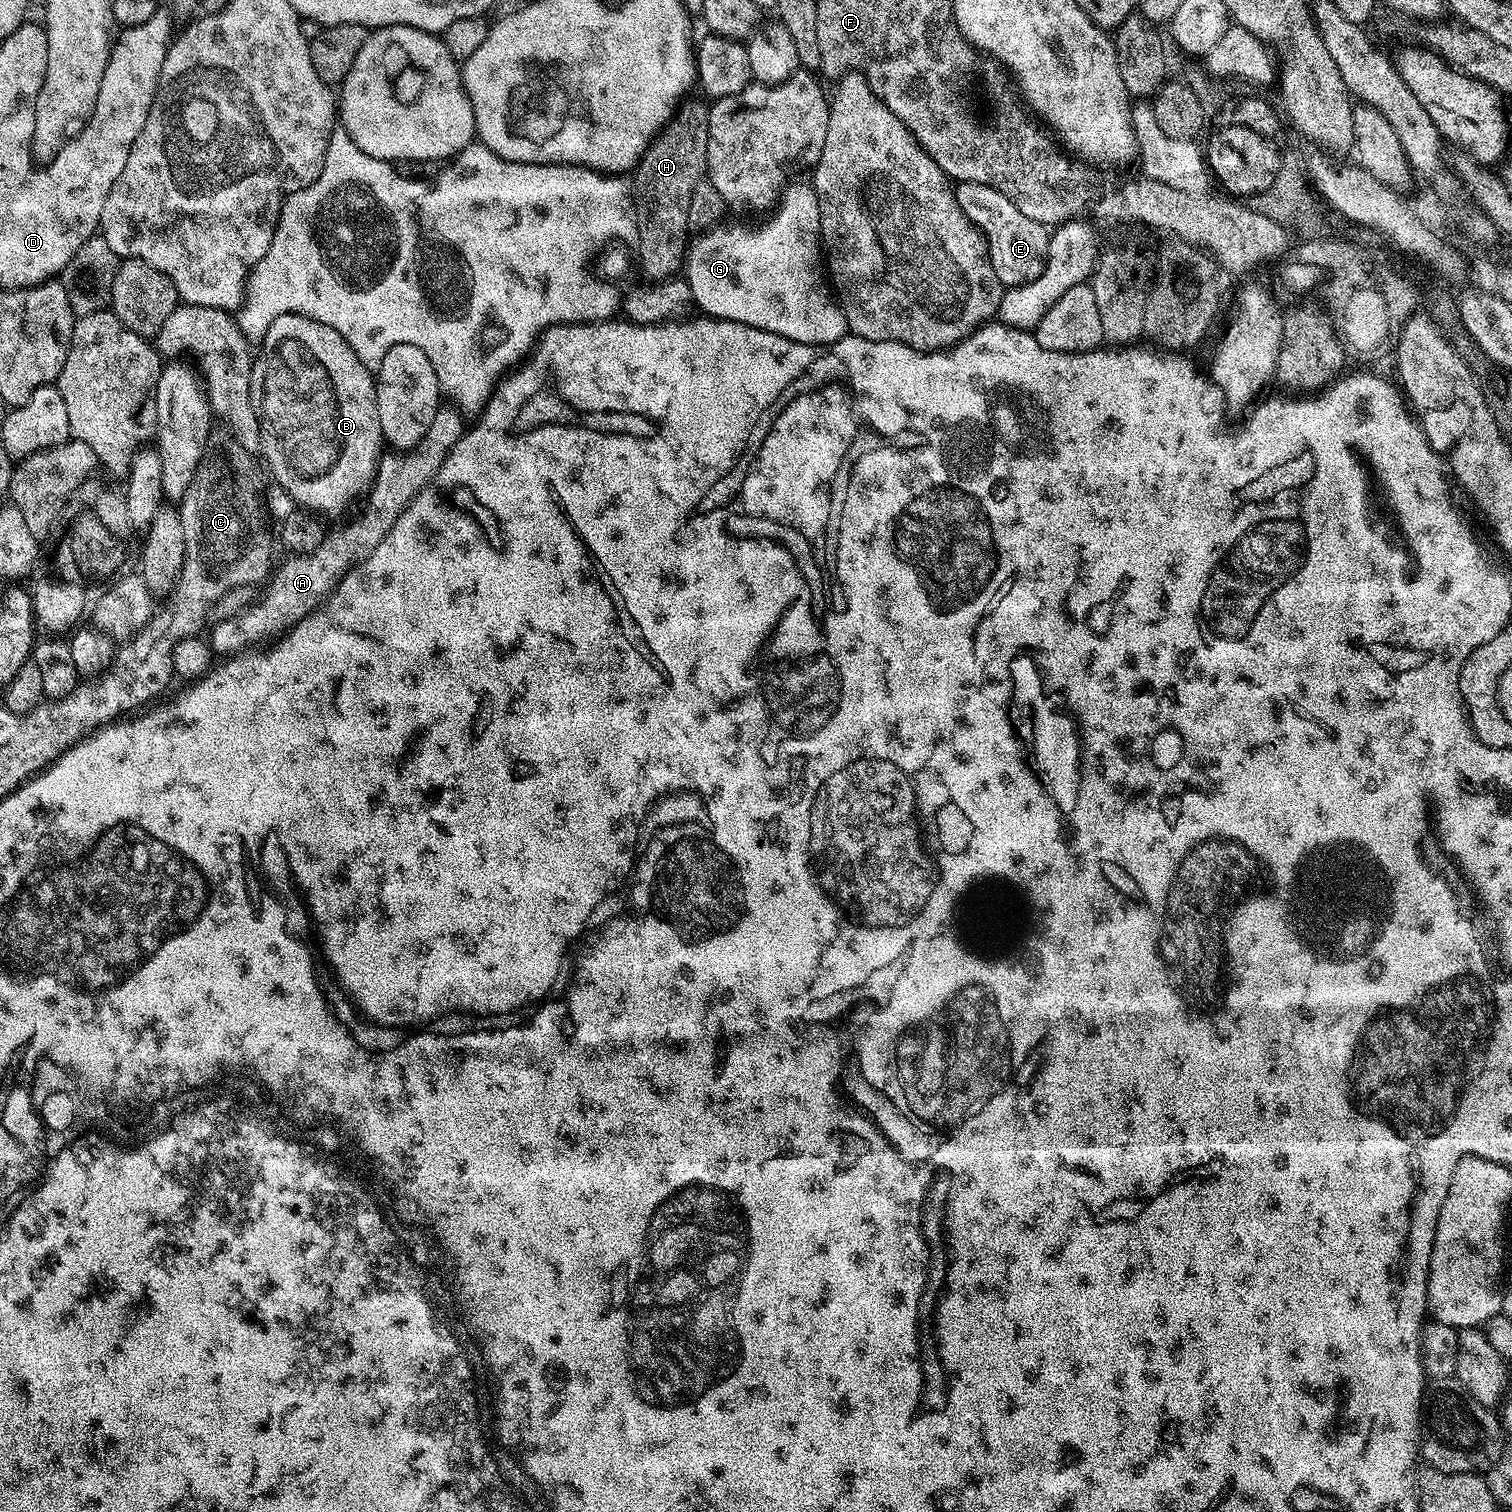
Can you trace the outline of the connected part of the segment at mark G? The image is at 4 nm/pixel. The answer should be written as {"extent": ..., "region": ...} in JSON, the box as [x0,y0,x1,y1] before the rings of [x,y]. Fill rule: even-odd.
{"extent":[682,179,848,346],"region":[[[793,179],[785,187],[769,220],[757,228],[748,224],[717,223],[701,231],[687,245],[683,257],[682,279],[688,286],[691,303],[701,308],[705,317],[713,320],[742,322],[763,332],[790,338],[799,344],[836,346],[848,332],[848,323],[839,303],[826,287],[826,276],[822,271],[822,241],[820,239],[820,211],[818,198],[811,183]]]}

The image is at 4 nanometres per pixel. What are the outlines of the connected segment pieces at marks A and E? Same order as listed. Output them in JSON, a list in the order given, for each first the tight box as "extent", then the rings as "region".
[{"extent":[210,406,465,654],"region":[[[441,406],[438,409],[433,425],[415,448],[408,451],[388,450],[381,455],[376,464],[376,476],[373,477],[372,486],[363,501],[364,509],[353,520],[346,521],[337,532],[329,531],[317,549],[289,555],[289,560],[269,575],[252,605],[236,617],[217,620],[211,625],[210,643],[215,653],[235,654],[252,650],[279,637],[293,628],[299,620],[305,620],[311,612],[316,611],[331,596],[340,579],[349,570],[374,554],[382,538],[390,534],[413,498],[436,479],[450,450],[454,450],[457,442],[464,437],[465,417],[455,407],[452,408]]]},{"extent":[954,183,1049,288],"region":[[[961,183],[955,189],[954,197],[956,205],[964,213],[969,225],[973,229],[979,230],[982,236],[982,231],[984,231],[984,236],[988,239],[988,248],[986,244],[988,263],[992,265],[994,274],[1000,280],[1001,285],[1013,288],[1019,284],[1030,282],[1034,278],[1038,278],[1038,274],[1042,274],[1046,262],[1046,250],[1048,249],[1049,225],[1034,222],[1034,218],[1026,218],[1026,214],[1022,214],[1022,210],[1018,210],[1018,206],[1014,206],[1014,202],[1010,202],[1010,198],[1006,198],[1006,194],[998,194],[998,190],[987,188],[981,184]]]}]

